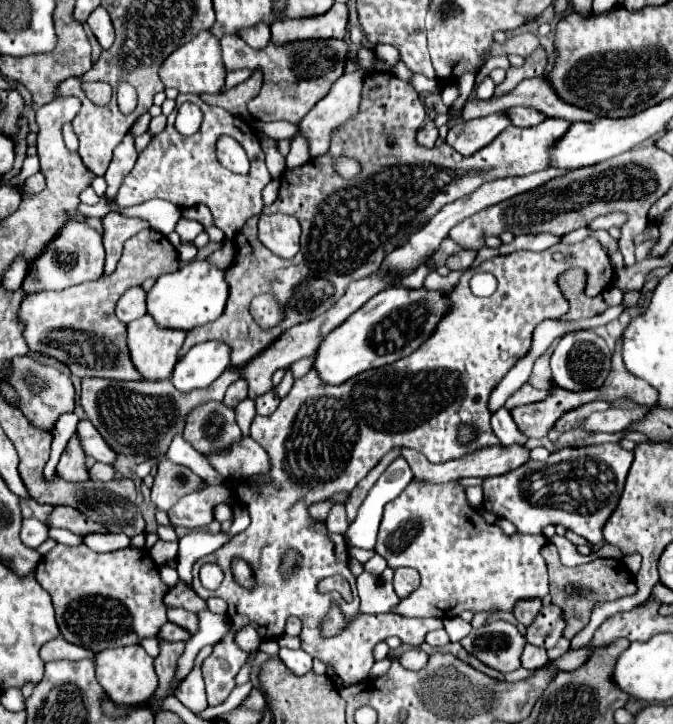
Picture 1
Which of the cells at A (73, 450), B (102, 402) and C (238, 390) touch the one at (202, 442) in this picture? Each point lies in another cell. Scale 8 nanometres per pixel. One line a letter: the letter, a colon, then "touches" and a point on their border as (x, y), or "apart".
A: apart
B: touches (197, 406)
C: touches (228, 405)

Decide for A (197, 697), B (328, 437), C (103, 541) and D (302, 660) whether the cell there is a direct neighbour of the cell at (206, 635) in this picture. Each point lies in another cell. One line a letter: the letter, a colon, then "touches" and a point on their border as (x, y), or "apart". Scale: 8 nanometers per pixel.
A: touches (193, 664)
B: touches (226, 631)
C: apart
D: apart

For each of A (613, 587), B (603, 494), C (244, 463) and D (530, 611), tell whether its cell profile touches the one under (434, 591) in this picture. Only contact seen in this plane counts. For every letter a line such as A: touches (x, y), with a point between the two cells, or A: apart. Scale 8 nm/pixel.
A: touches (546, 567)
B: touches (528, 533)
C: apart
D: touches (524, 599)

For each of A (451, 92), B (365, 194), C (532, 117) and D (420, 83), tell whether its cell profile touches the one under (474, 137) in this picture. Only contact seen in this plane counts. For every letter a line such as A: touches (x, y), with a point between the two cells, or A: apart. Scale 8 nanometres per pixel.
A: apart
B: touches (479, 150)
C: touches (508, 117)
D: apart

